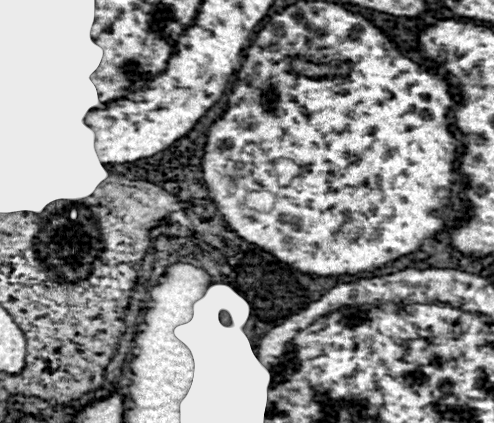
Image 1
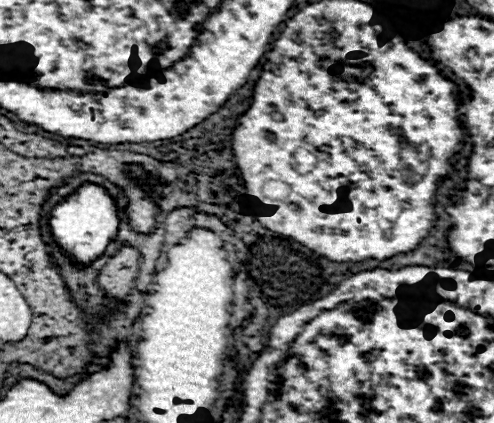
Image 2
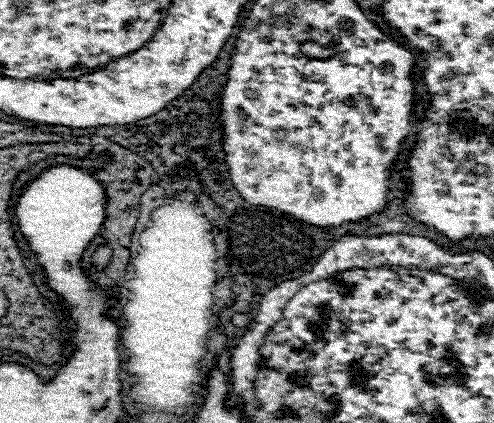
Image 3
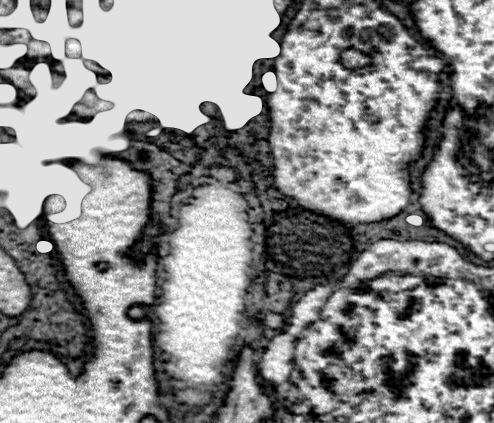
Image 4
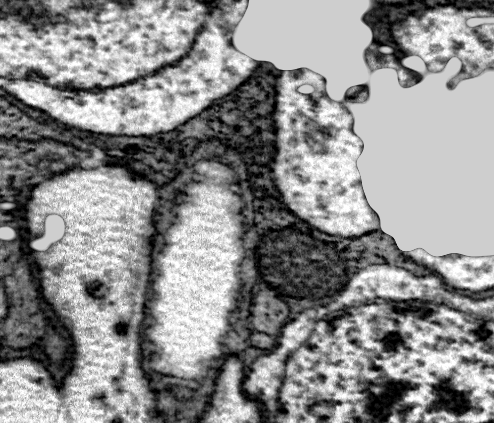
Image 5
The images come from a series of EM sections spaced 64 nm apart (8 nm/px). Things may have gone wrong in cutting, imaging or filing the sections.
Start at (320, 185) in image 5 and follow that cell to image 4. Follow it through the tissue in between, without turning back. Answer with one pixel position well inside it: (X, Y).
(341, 141)

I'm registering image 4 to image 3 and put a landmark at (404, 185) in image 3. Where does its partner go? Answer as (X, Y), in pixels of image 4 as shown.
(438, 191)

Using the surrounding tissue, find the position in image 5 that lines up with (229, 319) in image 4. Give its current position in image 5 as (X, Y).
(215, 339)

